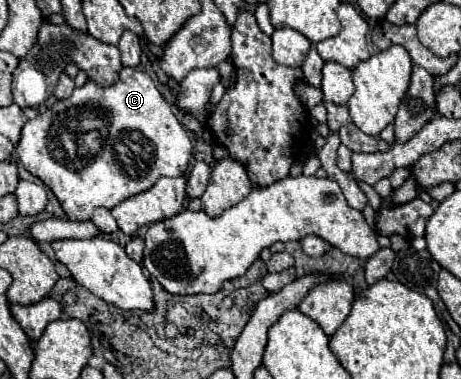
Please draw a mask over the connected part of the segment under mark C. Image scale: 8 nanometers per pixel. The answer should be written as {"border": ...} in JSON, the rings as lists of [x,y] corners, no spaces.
{"border":[[[121,68],[121,78],[117,84],[113,86],[107,86],[107,88],[101,88],[97,86],[95,82],[87,82],[85,86],[81,88],[75,88],[73,94],[65,100],[57,100],[49,110],[45,110],[43,114],[39,114],[35,120],[29,120],[25,126],[23,126],[23,132],[21,132],[21,142],[17,146],[17,156],[19,156],[19,162],[23,164],[23,168],[27,172],[31,172],[33,176],[41,178],[55,194],[55,198],[59,200],[61,208],[65,210],[67,218],[69,220],[77,220],[77,222],[85,222],[93,216],[93,210],[103,206],[103,208],[115,208],[119,202],[127,200],[129,196],[135,196],[135,194],[141,194],[145,190],[149,190],[161,176],[183,176],[187,172],[187,166],[189,166],[189,160],[193,156],[193,144],[191,144],[191,138],[187,134],[187,130],[183,128],[183,124],[175,118],[175,114],[171,112],[171,106],[165,102],[165,98],[161,96],[161,92],[155,88],[153,80],[149,74],[141,72],[141,70],[135,70],[135,68]]]}

